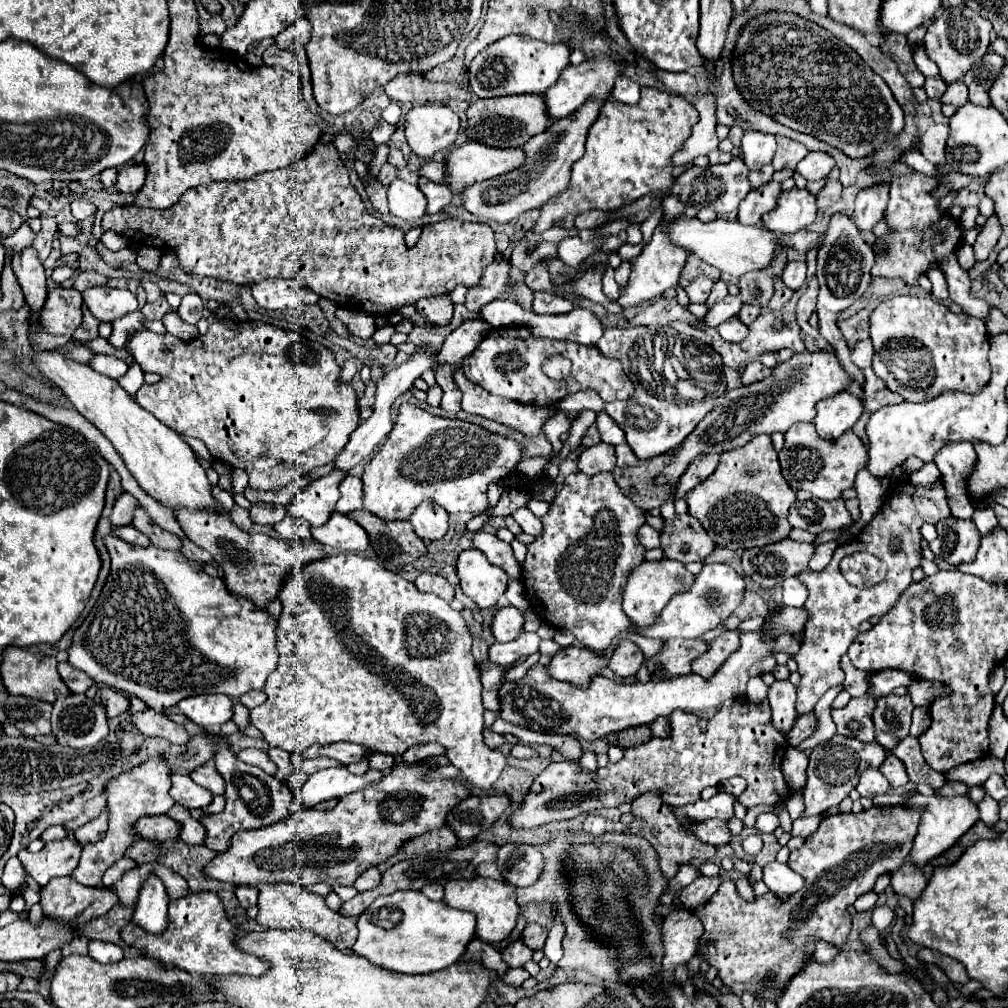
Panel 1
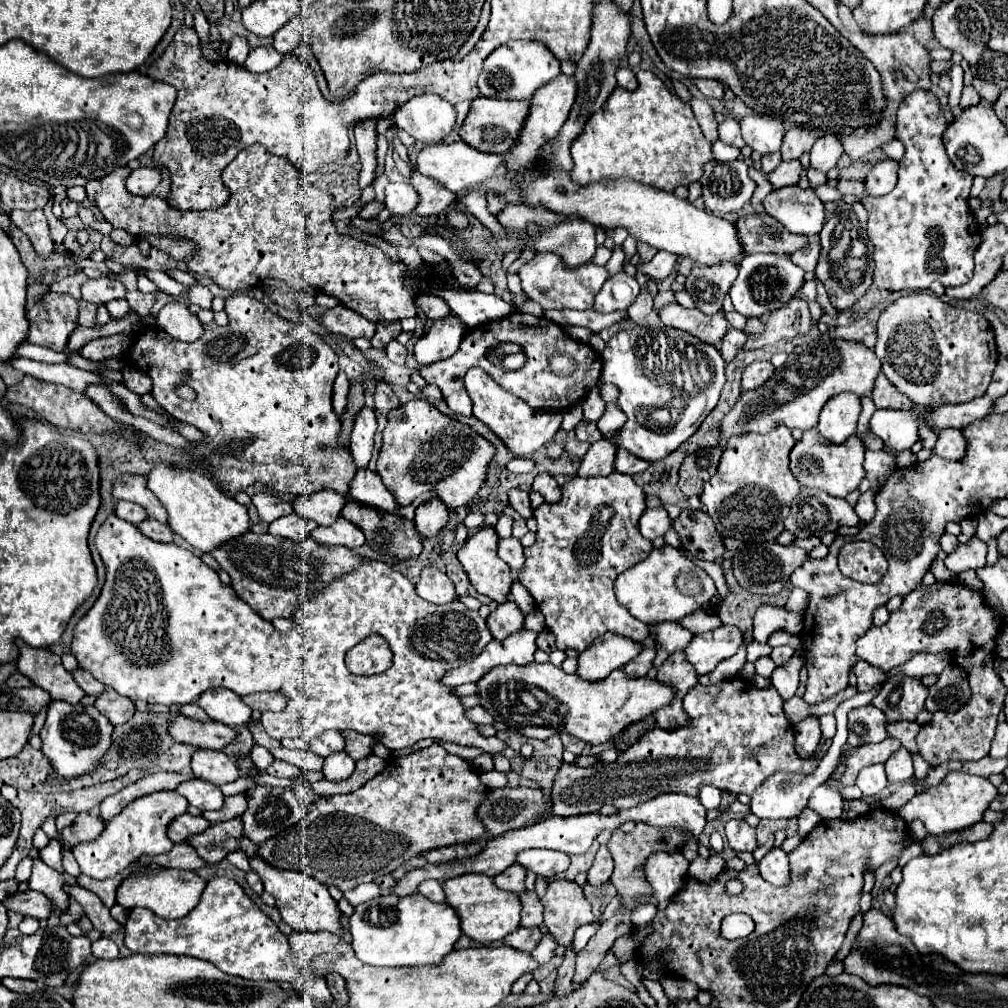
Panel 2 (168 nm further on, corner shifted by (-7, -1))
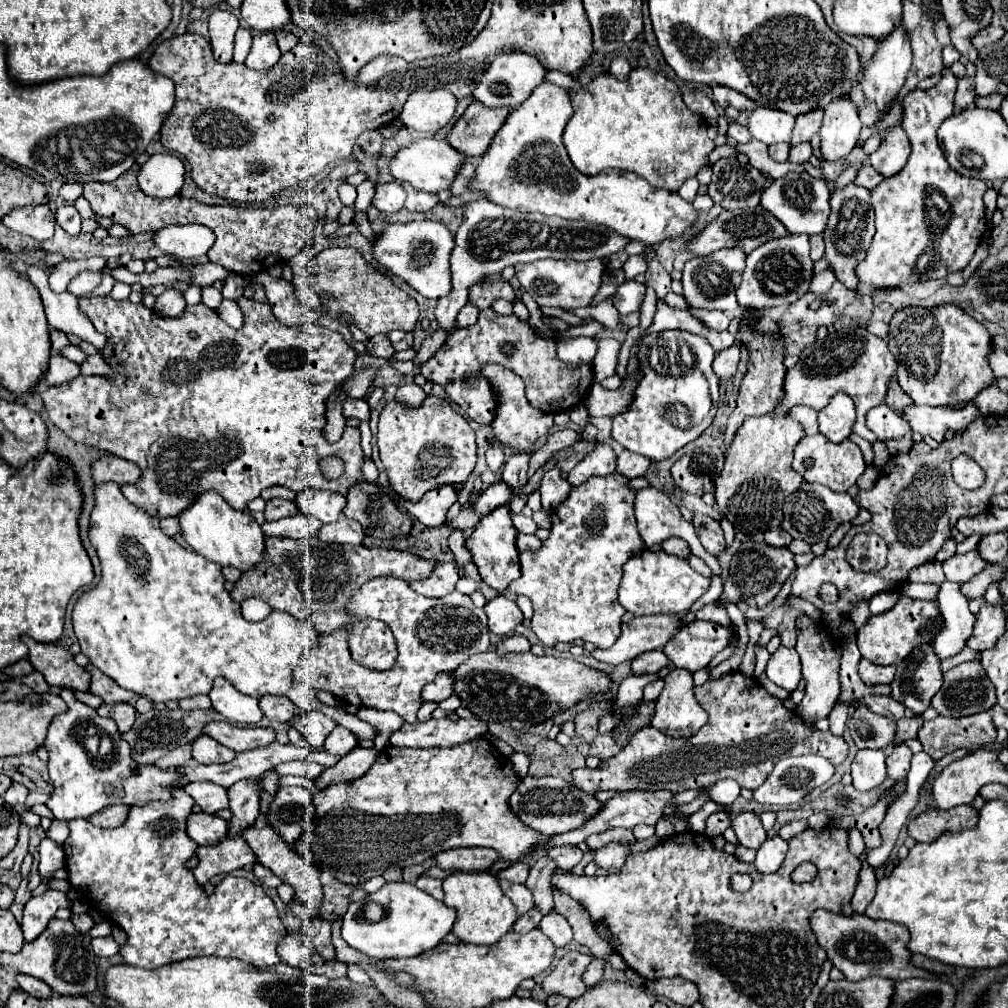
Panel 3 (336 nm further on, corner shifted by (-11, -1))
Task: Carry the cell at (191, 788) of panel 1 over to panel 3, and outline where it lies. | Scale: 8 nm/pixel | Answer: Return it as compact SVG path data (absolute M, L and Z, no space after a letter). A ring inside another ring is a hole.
M191 782L191 784L185 786L185 792L207 814L215 814L215 812L229 806L227 790L223 786L219 786L219 784L213 784L213 782Z

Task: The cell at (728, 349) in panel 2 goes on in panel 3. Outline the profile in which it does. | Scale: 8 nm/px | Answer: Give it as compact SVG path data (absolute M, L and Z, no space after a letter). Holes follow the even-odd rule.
M739 344L719 352L713 360L713 370L721 380L729 380L737 372L737 364L739 364Z

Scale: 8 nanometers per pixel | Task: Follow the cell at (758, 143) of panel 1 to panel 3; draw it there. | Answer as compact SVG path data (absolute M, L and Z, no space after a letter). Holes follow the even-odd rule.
M757 106L749 116L749 132L753 138L765 144L791 142L791 132L795 128L795 116L783 110L771 110Z

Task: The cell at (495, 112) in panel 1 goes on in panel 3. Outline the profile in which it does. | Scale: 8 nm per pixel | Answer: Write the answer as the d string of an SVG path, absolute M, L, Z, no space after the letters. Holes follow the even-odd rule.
M471 102L445 140L463 156L481 156L489 148L491 138L503 126L507 116L509 110L505 108L489 110L479 102Z

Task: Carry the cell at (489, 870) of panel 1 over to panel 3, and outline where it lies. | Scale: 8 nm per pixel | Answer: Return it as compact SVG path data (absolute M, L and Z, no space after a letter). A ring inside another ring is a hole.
M515 862L511 866L507 866L507 870L499 870L497 878L507 880L507 882L517 882L517 884L525 884L527 876L529 876L531 866L527 862Z

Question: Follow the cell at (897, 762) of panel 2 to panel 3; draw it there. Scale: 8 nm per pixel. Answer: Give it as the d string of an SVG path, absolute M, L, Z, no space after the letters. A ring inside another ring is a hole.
M905 744L893 746L889 756L887 756L887 776L893 778L895 782L901 782L907 778L909 772L909 762L911 762L911 750Z

